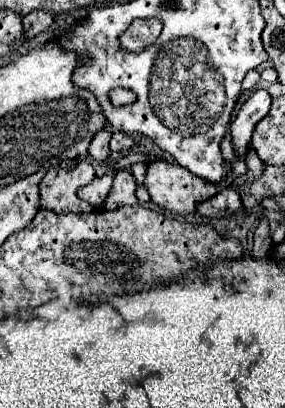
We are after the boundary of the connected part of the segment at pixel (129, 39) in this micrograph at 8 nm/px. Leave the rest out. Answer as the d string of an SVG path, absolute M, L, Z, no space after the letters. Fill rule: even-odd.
M145 18L145 20L135 20L129 28L127 28L127 32L121 36L121 46L125 48L125 50L131 50L131 52L135 52L135 50L143 50L143 48L147 48L147 46L151 46L155 40L157 40L157 36L161 34L161 20L159 18Z

